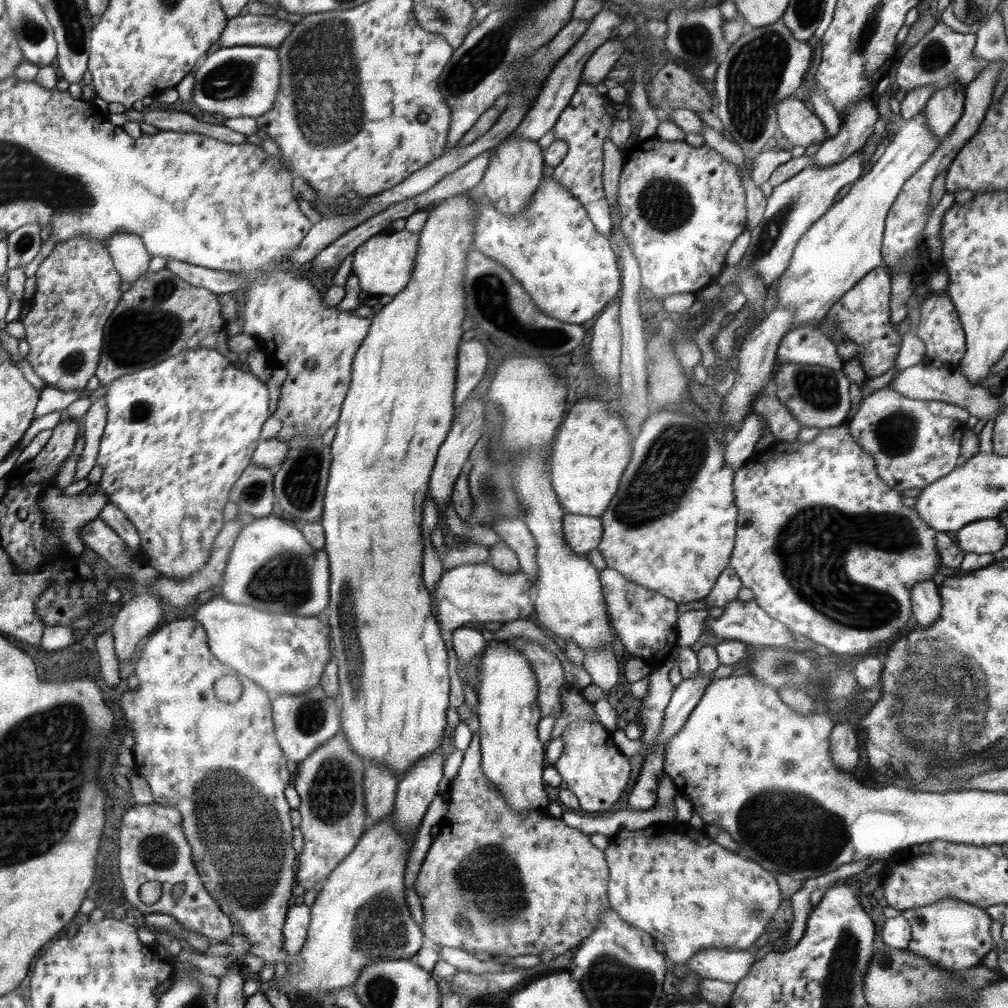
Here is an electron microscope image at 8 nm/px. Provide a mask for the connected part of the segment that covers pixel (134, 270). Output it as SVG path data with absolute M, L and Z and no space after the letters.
M118 232L112 234L106 244L112 264L116 266L116 272L120 274L122 282L132 284L148 270L152 258L140 236Z

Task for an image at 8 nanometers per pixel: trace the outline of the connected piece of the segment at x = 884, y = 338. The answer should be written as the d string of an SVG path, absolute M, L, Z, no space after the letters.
M886 266L872 269L864 275L840 300L834 302L826 317L832 319L844 335L862 349L861 365L867 379L880 377L894 367L902 336L890 318L890 272Z

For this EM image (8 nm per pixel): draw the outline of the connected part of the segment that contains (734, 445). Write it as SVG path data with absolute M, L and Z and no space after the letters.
M751 412L741 423L738 434L732 438L731 442L725 443L724 460L728 462L728 466L732 466L734 473L755 453L756 443L760 439L763 426L766 424L760 420L758 414Z

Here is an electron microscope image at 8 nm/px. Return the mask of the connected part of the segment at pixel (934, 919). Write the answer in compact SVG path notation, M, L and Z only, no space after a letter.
M944 898L930 906L904 910L903 917L910 923L912 936L906 949L948 973L980 965L984 955L997 944L990 936L993 920L985 910L960 900Z

